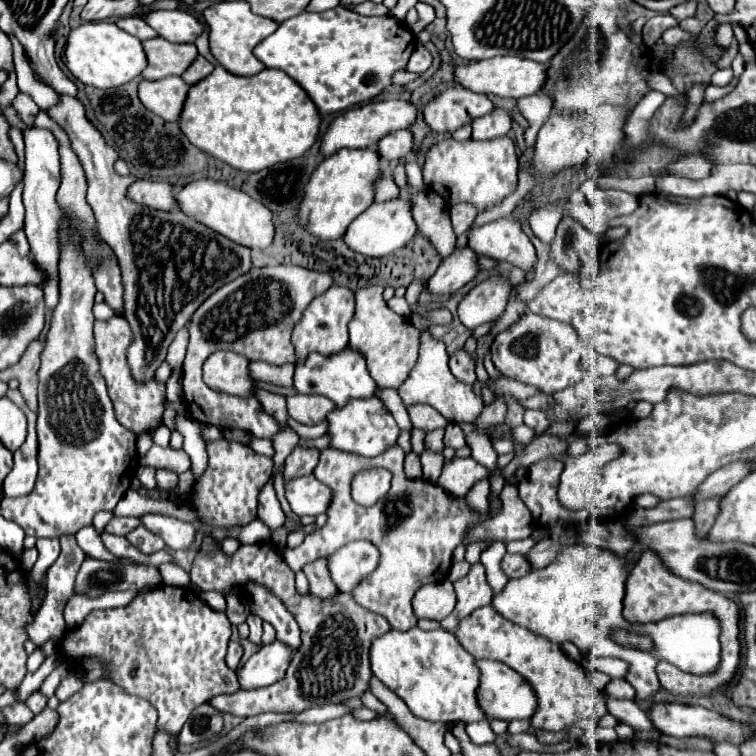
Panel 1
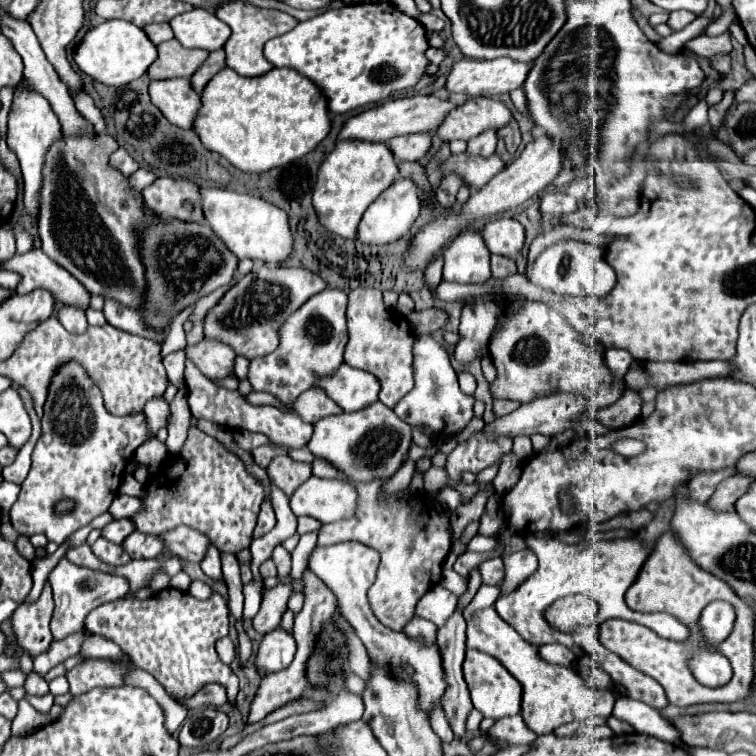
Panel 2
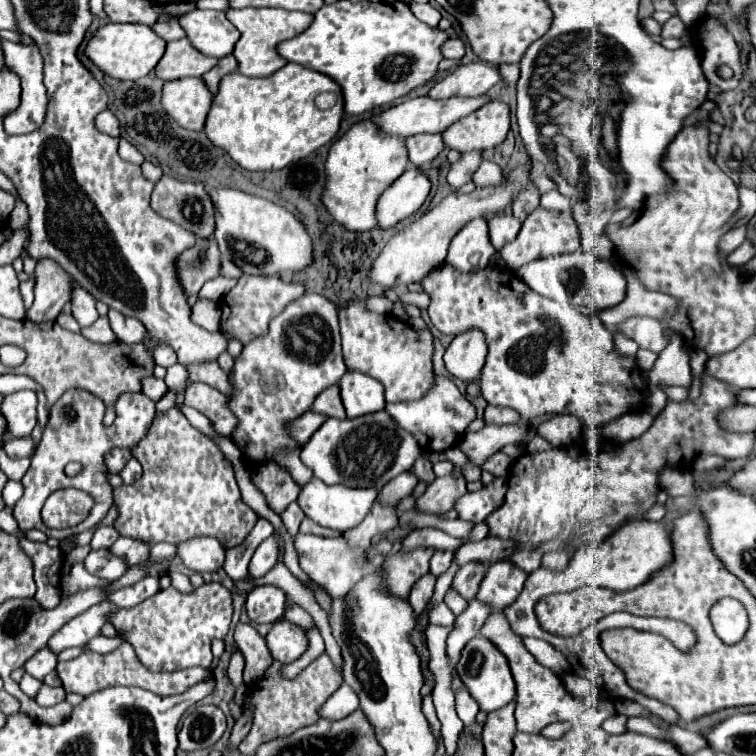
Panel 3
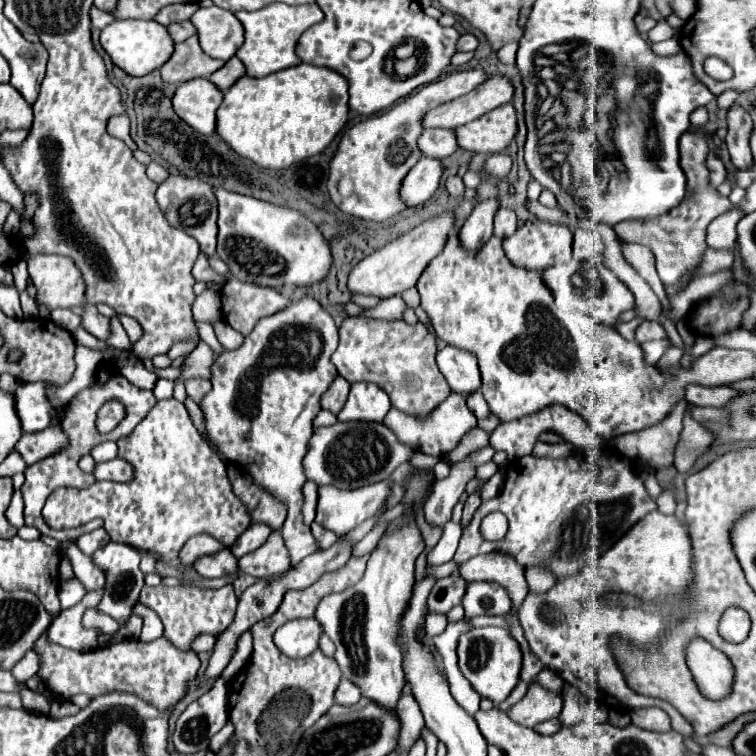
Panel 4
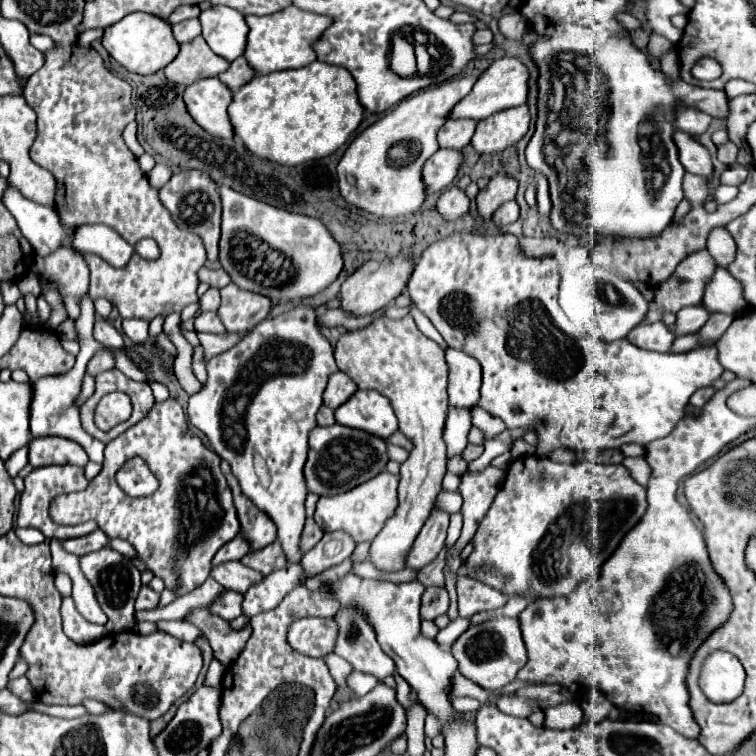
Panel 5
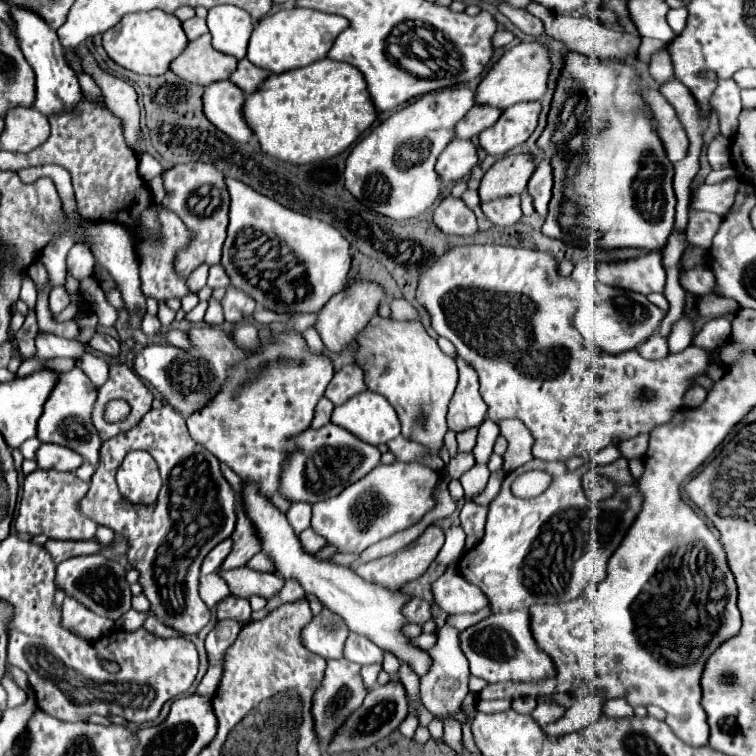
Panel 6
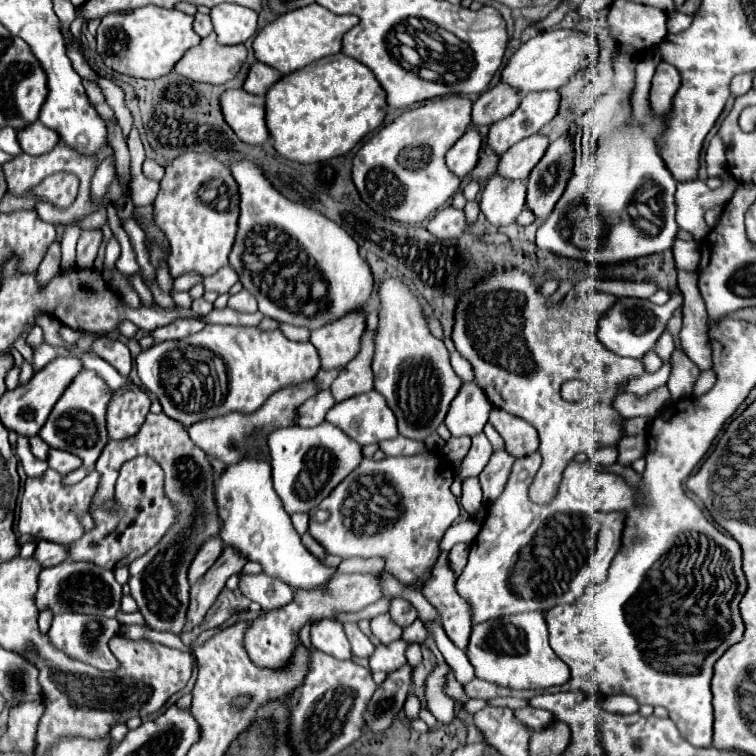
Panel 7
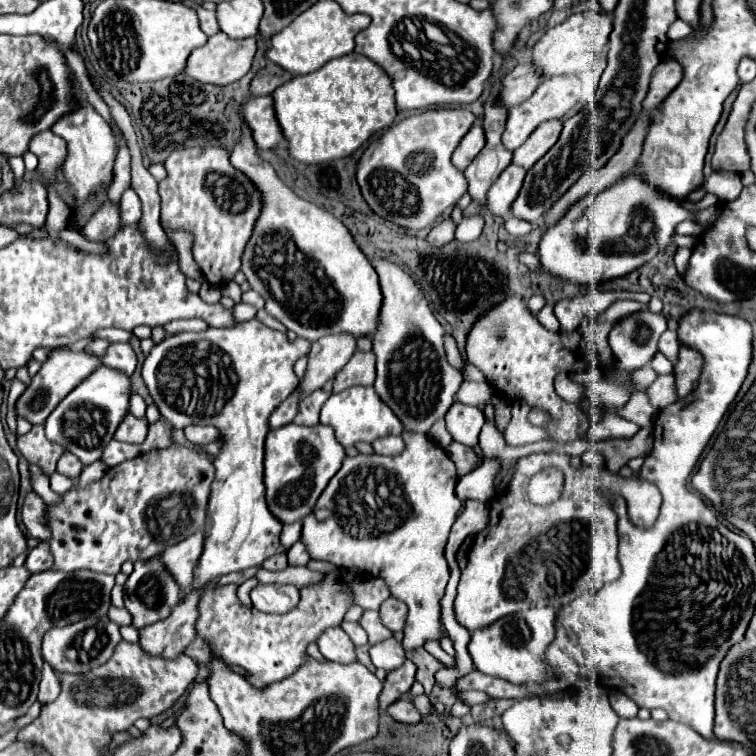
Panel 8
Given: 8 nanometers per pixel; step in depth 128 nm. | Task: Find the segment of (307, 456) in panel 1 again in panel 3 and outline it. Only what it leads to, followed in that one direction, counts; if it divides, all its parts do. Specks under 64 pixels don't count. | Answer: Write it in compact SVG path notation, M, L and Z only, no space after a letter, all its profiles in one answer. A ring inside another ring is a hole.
M260 464L250 474L256 488L266 496L266 504L276 514L282 514L290 502L298 498L298 484L288 472L280 472L276 464Z

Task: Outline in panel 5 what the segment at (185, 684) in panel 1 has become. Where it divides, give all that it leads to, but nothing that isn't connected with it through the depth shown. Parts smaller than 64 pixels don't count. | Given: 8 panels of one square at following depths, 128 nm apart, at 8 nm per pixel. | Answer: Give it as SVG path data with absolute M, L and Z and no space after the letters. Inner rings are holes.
M142 586L136 599L136 610L154 610L158 604L158 598L160 596L154 590L150 590L148 586ZM226 590L214 600L214 604L210 606L210 612L218 614L224 620L232 620L232 618L242 614L242 600L244 600L242 594Z

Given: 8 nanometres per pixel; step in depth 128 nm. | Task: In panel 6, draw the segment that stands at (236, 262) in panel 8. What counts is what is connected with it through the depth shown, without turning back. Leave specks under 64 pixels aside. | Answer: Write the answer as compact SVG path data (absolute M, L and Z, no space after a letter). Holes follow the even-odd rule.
M206 162L176 164L162 174L162 180L166 190L162 206L176 212L186 224L186 228L192 232L192 240L182 250L178 250L174 258L176 274L182 278L188 278L200 264L214 266L222 258L222 244L226 240L228 208L230 208L228 188L224 182L224 174L216 166Z

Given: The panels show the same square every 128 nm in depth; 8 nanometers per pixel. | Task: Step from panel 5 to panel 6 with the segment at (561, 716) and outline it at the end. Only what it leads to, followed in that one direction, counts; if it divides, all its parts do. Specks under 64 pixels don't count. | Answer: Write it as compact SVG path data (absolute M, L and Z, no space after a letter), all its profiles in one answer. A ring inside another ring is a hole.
M538 704L530 716L540 724L540 726L546 726L548 722L554 722L560 718L560 706L556 704Z

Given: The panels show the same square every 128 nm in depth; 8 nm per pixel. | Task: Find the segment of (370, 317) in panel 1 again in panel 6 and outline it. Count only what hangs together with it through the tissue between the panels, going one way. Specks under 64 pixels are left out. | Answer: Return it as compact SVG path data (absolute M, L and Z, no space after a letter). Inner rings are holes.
M374 316L358 336L356 364L362 364L368 390L382 394L402 422L402 434L440 452L446 426L448 402L458 384L456 362L446 356L438 342L428 336L420 322L394 322ZM356 632L348 634L346 648L344 648L344 658L356 664L382 664L382 650L370 642L366 636L360 636Z

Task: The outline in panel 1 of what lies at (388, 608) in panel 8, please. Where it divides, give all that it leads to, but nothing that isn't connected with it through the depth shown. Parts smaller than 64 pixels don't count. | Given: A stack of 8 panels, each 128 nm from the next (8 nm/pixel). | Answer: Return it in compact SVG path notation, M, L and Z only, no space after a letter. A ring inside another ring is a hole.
M506 554L500 562L502 572L512 580L512 578L520 578L524 574L528 574L532 568L528 568L528 564L524 564L524 556L522 554Z

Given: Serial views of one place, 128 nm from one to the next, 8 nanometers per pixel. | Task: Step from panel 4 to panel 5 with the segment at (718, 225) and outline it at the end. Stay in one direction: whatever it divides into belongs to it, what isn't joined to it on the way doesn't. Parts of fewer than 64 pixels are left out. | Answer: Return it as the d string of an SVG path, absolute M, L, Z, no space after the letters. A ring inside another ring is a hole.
M714 228L708 236L708 252L716 264L728 266L734 256L734 240L726 234L724 228Z

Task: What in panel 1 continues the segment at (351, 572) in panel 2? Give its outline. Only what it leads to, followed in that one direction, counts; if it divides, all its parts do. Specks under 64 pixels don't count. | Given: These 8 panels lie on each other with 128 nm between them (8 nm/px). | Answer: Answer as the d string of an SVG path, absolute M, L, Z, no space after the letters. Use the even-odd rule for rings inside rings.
M368 542L344 544L342 548L326 556L328 570L338 592L352 594L354 588L376 570L378 558L378 548ZM410 628L408 632L390 630L370 644L370 670L372 674L388 684L412 710L414 716L430 722L456 722L486 718L476 704L476 684L478 674L474 658L464 652L462 644L454 634L442 630L420 630Z

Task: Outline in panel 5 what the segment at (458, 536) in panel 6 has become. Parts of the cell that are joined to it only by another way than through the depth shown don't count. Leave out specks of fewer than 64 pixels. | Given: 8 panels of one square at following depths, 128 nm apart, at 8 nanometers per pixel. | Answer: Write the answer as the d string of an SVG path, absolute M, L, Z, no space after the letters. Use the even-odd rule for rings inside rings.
M460 514L450 516L450 534L448 534L446 546L452 546L452 544L458 540L458 536L460 536L460 528L462 528L462 516L460 516Z

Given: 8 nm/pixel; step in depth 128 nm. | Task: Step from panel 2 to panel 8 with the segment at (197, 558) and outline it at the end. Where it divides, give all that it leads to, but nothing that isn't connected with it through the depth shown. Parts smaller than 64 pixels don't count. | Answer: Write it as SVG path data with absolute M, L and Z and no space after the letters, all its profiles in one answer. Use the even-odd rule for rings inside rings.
M260 584L250 592L252 604L260 612L286 614L300 602L300 592L296 586L282 584Z

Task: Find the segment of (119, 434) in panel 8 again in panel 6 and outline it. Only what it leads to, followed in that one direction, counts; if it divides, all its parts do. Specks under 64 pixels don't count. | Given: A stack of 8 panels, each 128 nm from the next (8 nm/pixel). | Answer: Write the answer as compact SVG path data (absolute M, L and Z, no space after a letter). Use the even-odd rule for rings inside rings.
M112 364L110 378L100 388L100 396L96 400L96 408L92 414L100 438L108 440L112 436L118 436L120 432L128 432L130 428L134 428L142 420L142 416L150 410L150 404L152 404L152 392L144 386L144 382L126 364ZM110 400L124 400L134 408L122 422L106 424L104 410Z

